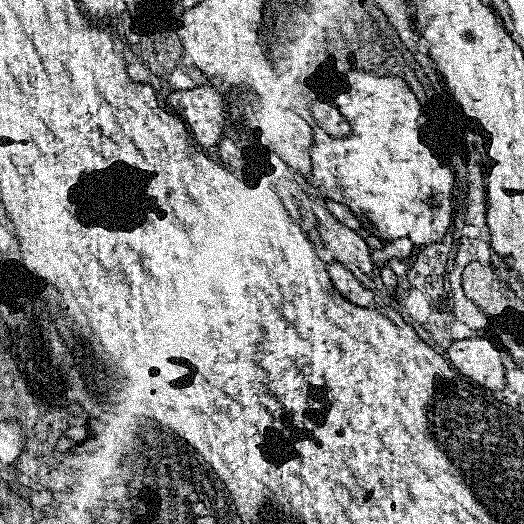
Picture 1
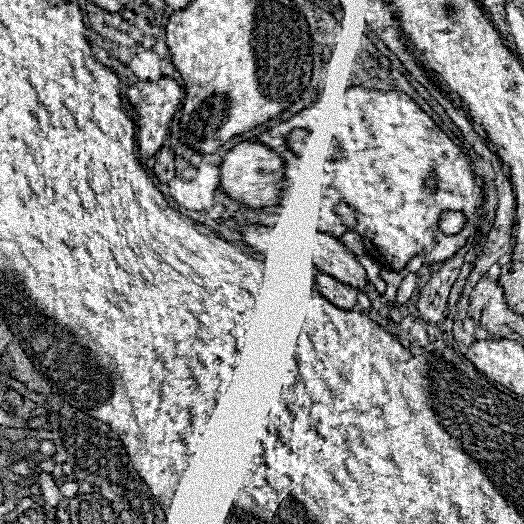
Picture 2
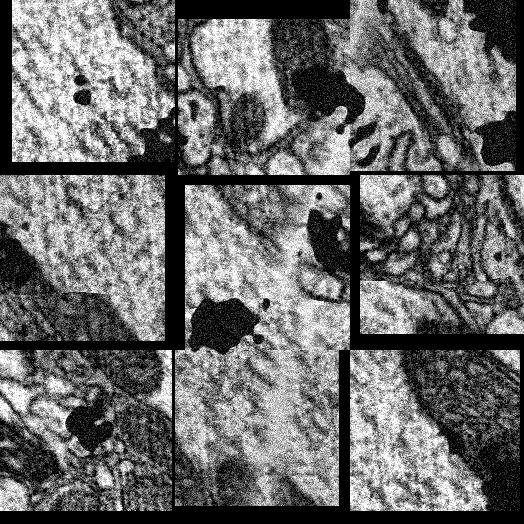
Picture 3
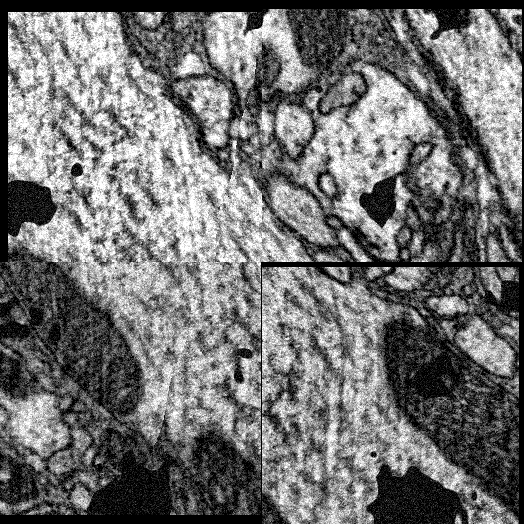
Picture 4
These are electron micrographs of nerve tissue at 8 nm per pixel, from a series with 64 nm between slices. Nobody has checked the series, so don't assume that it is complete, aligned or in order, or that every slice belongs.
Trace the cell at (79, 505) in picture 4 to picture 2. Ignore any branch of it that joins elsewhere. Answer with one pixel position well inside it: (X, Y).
(52, 497)

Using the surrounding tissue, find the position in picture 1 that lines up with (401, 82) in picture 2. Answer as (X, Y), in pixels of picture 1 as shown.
(401, 60)

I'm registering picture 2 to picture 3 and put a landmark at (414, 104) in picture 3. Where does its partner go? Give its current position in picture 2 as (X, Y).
(443, 122)

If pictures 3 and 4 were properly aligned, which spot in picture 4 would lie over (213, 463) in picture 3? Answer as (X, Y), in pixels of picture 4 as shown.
(202, 454)

